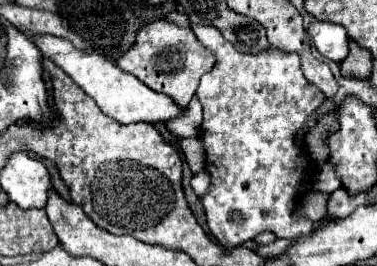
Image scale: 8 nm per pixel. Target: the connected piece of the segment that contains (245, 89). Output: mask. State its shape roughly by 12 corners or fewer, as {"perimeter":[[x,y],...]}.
{"perimeter":[[191,23],[217,65],[195,93],[227,249],[293,217],[313,169],[297,145],[325,95],[299,55],[239,53]]}

